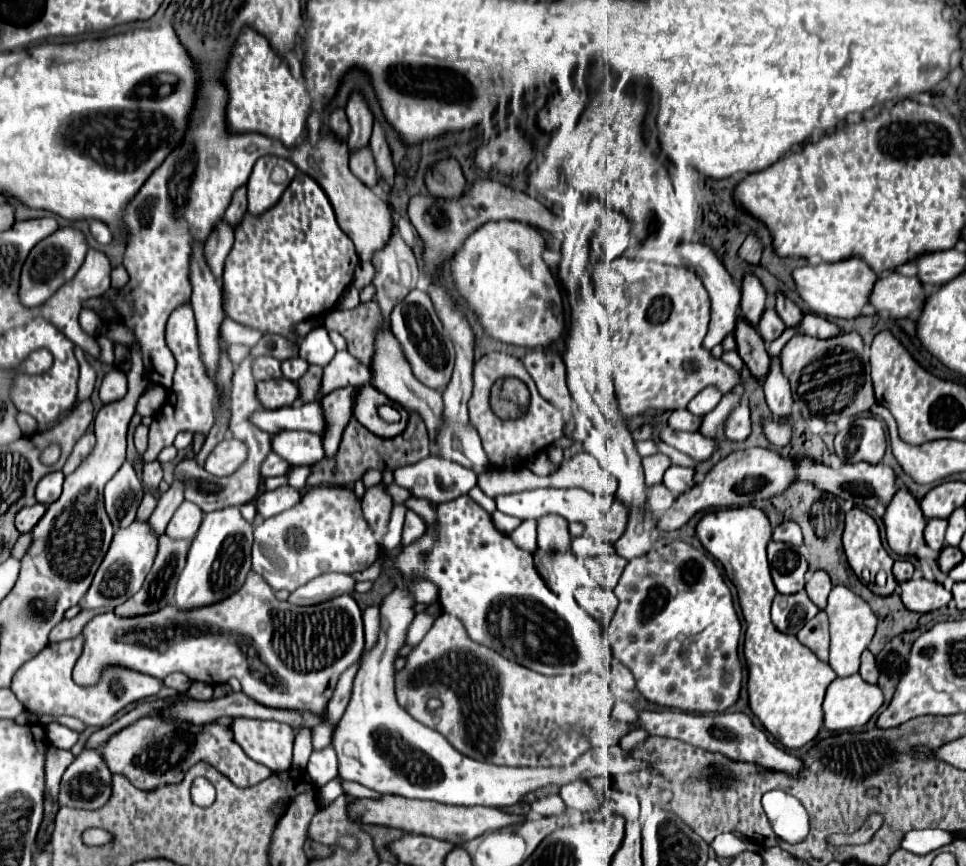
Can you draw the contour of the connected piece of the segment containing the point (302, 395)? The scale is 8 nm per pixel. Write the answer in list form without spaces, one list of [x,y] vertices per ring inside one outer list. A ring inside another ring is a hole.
[[[309,365],[307,373],[301,377],[301,381],[297,381],[297,387],[299,387],[299,403],[309,403],[309,401],[315,401],[315,395],[317,395],[317,385],[321,383],[321,373],[323,369],[321,367],[313,367]]]

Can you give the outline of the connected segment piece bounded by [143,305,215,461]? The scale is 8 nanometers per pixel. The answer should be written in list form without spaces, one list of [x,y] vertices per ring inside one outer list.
[[[191,305],[179,307],[171,313],[167,323],[167,345],[173,351],[177,359],[177,371],[173,377],[173,387],[169,393],[167,405],[153,417],[151,429],[149,429],[149,445],[143,453],[145,461],[157,459],[159,451],[173,445],[175,435],[181,431],[191,433],[203,433],[207,435],[213,425],[213,399],[215,399],[215,385],[203,365],[201,351],[199,351],[199,337],[197,337],[197,325],[193,321],[193,309]]]

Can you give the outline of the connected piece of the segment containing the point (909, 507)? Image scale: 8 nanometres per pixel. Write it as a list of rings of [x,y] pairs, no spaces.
[[[899,489],[897,497],[893,497],[891,505],[885,511],[883,523],[887,529],[889,547],[901,557],[913,557],[925,543],[923,531],[927,519],[917,499],[905,489]]]

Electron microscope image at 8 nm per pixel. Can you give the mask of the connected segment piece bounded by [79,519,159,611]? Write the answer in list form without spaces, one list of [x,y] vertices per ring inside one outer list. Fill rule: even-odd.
[[[135,519],[129,527],[123,527],[123,529],[115,531],[113,541],[111,541],[111,547],[109,547],[109,551],[107,551],[101,567],[97,569],[95,579],[93,579],[87,595],[79,603],[79,607],[81,609],[105,607],[105,609],[113,611],[117,605],[121,605],[129,597],[133,597],[141,589],[147,573],[151,571],[153,559],[157,555],[157,545],[159,545],[159,537],[151,529],[149,521]]]

